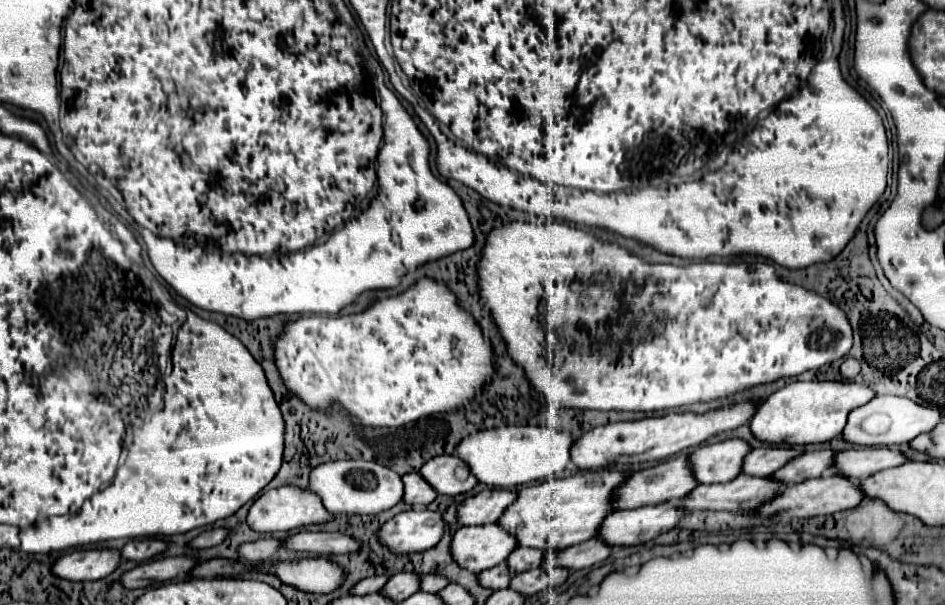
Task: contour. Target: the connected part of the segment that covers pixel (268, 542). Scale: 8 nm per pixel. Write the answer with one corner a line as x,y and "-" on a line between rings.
270,537
270,539
258,539
252,543
244,543
238,547
238,555
242,561
266,561
270,557
274,557
278,551
278,539

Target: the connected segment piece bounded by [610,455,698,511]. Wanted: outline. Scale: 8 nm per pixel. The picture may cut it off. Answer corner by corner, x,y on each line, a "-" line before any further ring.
680,455
680,457
676,457
676,459
670,459
670,461
660,463
660,465
656,465
656,467
642,469
642,471
638,471
638,473
630,475
626,481
622,481
622,483
614,489
612,499
610,499
610,507
612,507
612,511
622,511
622,509
638,509
638,507
646,507
646,505
678,503
678,501
682,501
682,495
688,495
690,489
694,489
694,485
698,485
698,483
692,481
692,475
690,475
688,471
690,471
690,465
686,463
686,455

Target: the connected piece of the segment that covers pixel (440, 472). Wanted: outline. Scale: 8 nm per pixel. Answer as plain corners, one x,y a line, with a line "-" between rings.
440,455
420,467
420,475
440,495
458,495
470,491
478,481
468,471
466,463
454,455

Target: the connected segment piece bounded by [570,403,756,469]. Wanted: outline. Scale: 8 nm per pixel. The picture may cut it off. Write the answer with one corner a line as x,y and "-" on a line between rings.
742,403
734,407
724,407
718,411
710,411
706,415
694,413
666,413
662,417
646,417
642,421
632,423
612,423
604,427
596,427
588,433
582,433
570,447
570,461
578,469
604,469
608,465
636,465
646,461
662,461
680,451
700,445
708,437
736,429
740,425
750,423
756,413
756,405

